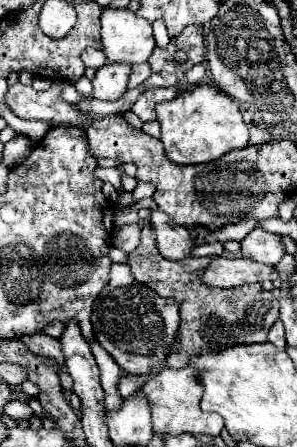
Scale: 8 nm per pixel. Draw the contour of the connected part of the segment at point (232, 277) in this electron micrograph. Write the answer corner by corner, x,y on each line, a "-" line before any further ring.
211,257
207,269
201,275
201,283
207,287
219,287
219,289
231,289
245,283
263,283
273,281
279,283
279,275
273,267
259,265
257,261
247,261
243,257
239,259
227,259
227,257

